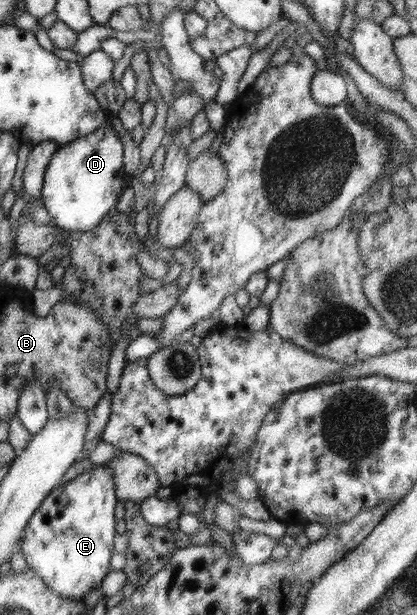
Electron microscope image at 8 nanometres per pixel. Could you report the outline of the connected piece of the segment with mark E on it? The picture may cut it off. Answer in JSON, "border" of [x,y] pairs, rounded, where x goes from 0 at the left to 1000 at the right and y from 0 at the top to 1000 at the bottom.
{"border":[[[228,756],[170,784],[156,784],[141,793],[125,797],[98,818],[89,833],[79,834],[65,859],[58,862],[50,885],[50,901],[67,924],[103,941],[103,946],[146,972],[201,972],[221,956],[240,953],[247,941],[266,928],[261,914],[273,896],[276,823],[281,805],[259,756]]]}

